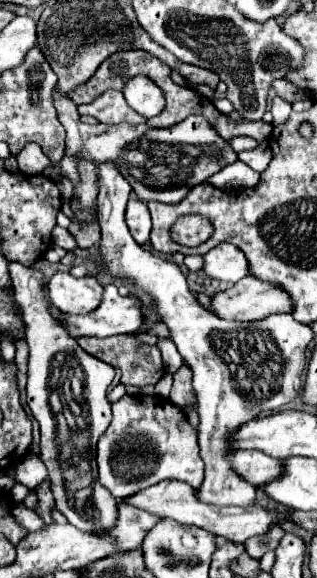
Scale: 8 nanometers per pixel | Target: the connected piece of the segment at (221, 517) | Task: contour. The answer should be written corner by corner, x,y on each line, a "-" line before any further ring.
166,480
166,482
158,482
154,486
148,486
146,490
140,490
138,494
132,494
130,498
124,498
124,502
130,502
130,506
136,506
140,510
150,510
152,514
158,514
162,518
172,518
178,520
180,524
188,524
188,526
200,526
208,532
214,532
230,542
240,542
244,544
248,538
264,534
272,524
282,522
278,518
278,514
268,512
264,506
254,504
248,508
238,508
238,506
210,506
210,504
202,504
196,496
194,496
194,488
188,486
186,482
178,482
178,480

